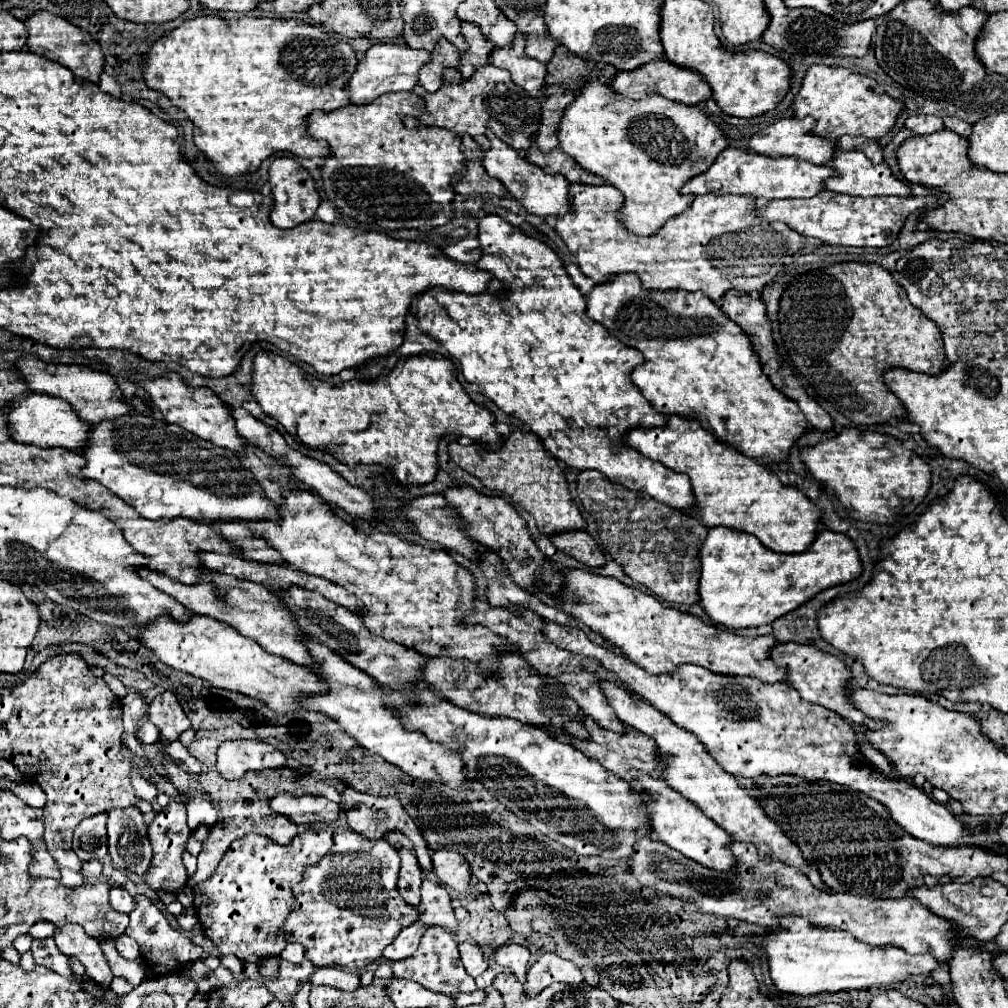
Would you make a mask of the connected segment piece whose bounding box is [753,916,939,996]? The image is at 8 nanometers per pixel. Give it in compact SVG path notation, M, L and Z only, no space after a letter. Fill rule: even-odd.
M797 916L781 918L781 928L777 932L771 932L767 938L755 938L757 946L763 946L769 956L769 972L779 988L779 992L785 994L817 994L817 992L837 992L837 990L853 990L853 988L869 988L869 986L889 986L905 980L923 980L929 978L931 972L939 966L937 960L929 954L911 956L907 952L901 952L897 946L873 946L869 948L863 942L857 942L851 934L833 930L833 928L815 928L807 920Z

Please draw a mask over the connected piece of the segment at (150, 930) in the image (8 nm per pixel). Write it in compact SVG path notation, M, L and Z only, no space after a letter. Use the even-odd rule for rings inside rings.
M141 894L135 896L135 910L129 914L129 918L131 918L131 922L129 922L127 930L125 930L125 934L131 936L131 938L135 938L137 944L141 946L141 952L147 954L145 960L147 960L147 964L149 964L149 968L151 968L153 974L177 972L185 964L191 964L193 960L197 960L203 954L201 946L193 944L187 934L177 932L169 924L169 920L165 918L165 914L147 896L141 896Z

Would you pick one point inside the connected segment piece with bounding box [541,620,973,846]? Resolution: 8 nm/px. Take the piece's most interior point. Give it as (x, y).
(751, 728)

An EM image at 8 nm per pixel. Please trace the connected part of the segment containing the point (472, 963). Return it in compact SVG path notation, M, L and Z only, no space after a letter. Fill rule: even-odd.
M461 942L461 944L459 944L459 952L461 952L461 960L463 960L465 970L467 970L473 978L487 970L489 962L487 962L487 958L483 956L483 952L481 952L479 946L469 944L469 942Z

